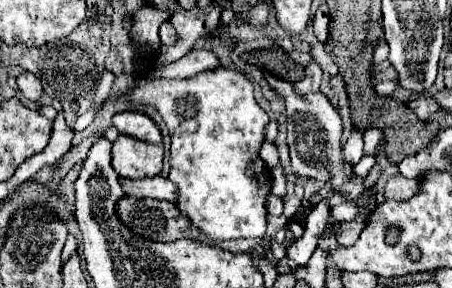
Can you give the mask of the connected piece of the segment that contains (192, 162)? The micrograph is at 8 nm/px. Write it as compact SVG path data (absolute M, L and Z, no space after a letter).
M156 50L140 54L146 72L138 70L134 86L122 96L132 104L154 106L172 138L170 182L176 184L178 210L210 240L262 238L266 234L266 200L272 190L270 168L260 158L268 114L254 98L252 82L236 70L208 70L184 80L148 78Z

